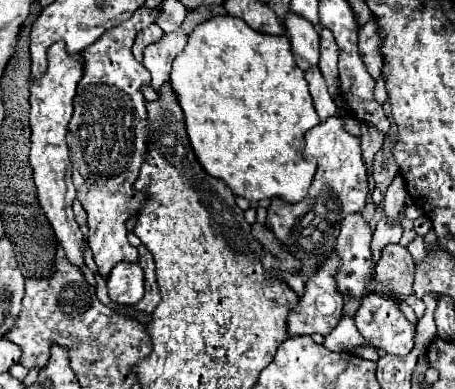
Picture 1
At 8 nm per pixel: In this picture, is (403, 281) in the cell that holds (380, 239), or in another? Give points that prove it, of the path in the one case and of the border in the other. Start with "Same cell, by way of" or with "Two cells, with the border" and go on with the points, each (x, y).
Two cells, with the border (374, 266), (376, 266), (376, 262), (378, 262), (378, 260), (380, 259), (380, 252), (382, 252), (382, 250), (387, 245), (399, 244)

